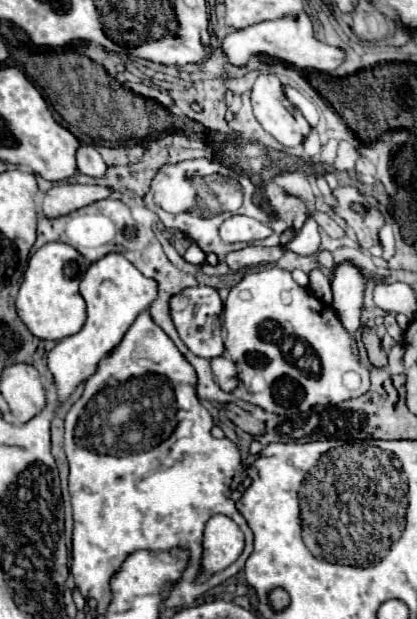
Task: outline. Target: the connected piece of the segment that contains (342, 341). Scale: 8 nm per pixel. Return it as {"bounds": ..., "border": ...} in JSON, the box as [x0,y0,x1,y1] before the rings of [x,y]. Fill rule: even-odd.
{"bounds":[223,267,369,415],"border":[[[269,267],[257,273],[247,273],[235,287],[231,287],[223,309],[227,329],[227,351],[237,365],[239,387],[233,391],[237,399],[253,403],[275,415],[295,415],[309,411],[315,405],[341,403],[367,393],[369,371],[361,367],[353,337],[343,329],[339,317],[331,307],[319,305],[309,289],[299,287],[289,271]]]}

